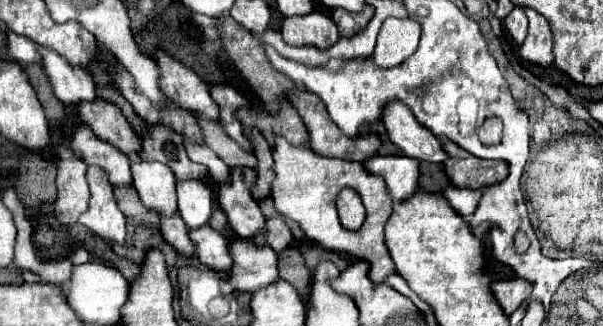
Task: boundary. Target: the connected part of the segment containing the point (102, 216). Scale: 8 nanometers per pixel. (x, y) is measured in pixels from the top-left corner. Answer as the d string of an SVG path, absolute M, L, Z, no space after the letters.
M90 167L86 173L90 185L90 209L80 217L80 223L106 243L126 241L126 219L116 205L112 185L100 167Z

